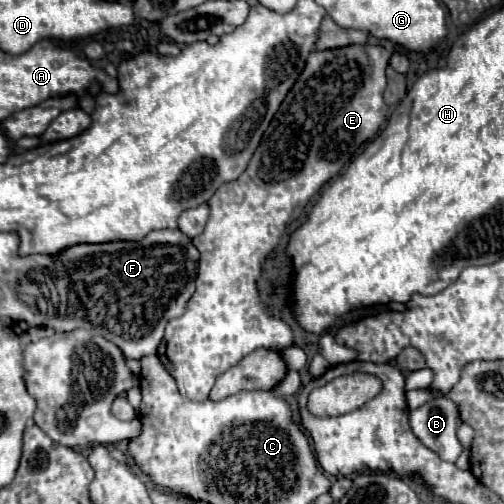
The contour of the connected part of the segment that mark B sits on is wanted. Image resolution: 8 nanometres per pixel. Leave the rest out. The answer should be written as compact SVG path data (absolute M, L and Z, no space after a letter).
M433 397L425 405L411 409L409 423L415 437L443 461L453 463L461 455L463 445L457 439L461 417L457 405L449 401L449 397Z

